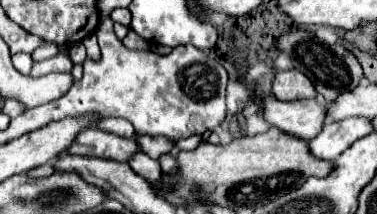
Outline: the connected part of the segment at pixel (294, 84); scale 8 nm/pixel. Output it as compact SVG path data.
M298 69L276 73L274 85L272 85L272 93L280 101L314 99L316 97L316 89L314 89L312 81L304 73L300 73Z

